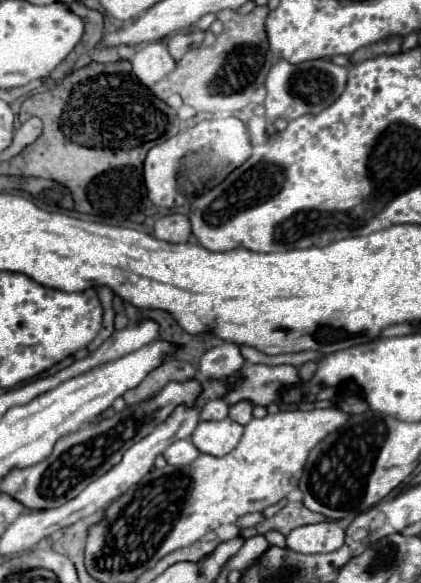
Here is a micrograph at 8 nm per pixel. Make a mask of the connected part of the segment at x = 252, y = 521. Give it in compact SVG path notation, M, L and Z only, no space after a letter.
M255 512L255 514L245 514L245 516L241 516L237 522L235 522L235 526L237 528L251 528L251 526L255 526L255 524L259 524L263 520L263 516L259 514L259 512Z

